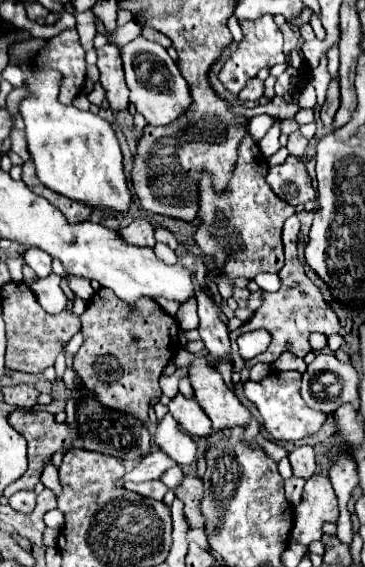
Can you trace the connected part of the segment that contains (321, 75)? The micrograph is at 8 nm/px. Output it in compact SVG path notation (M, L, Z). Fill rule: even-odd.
M325 56L321 58L321 64L309 72L309 82L315 86L315 90L317 90L317 106L321 106L323 100L325 100L327 86L331 82L331 76L327 72L327 58Z

